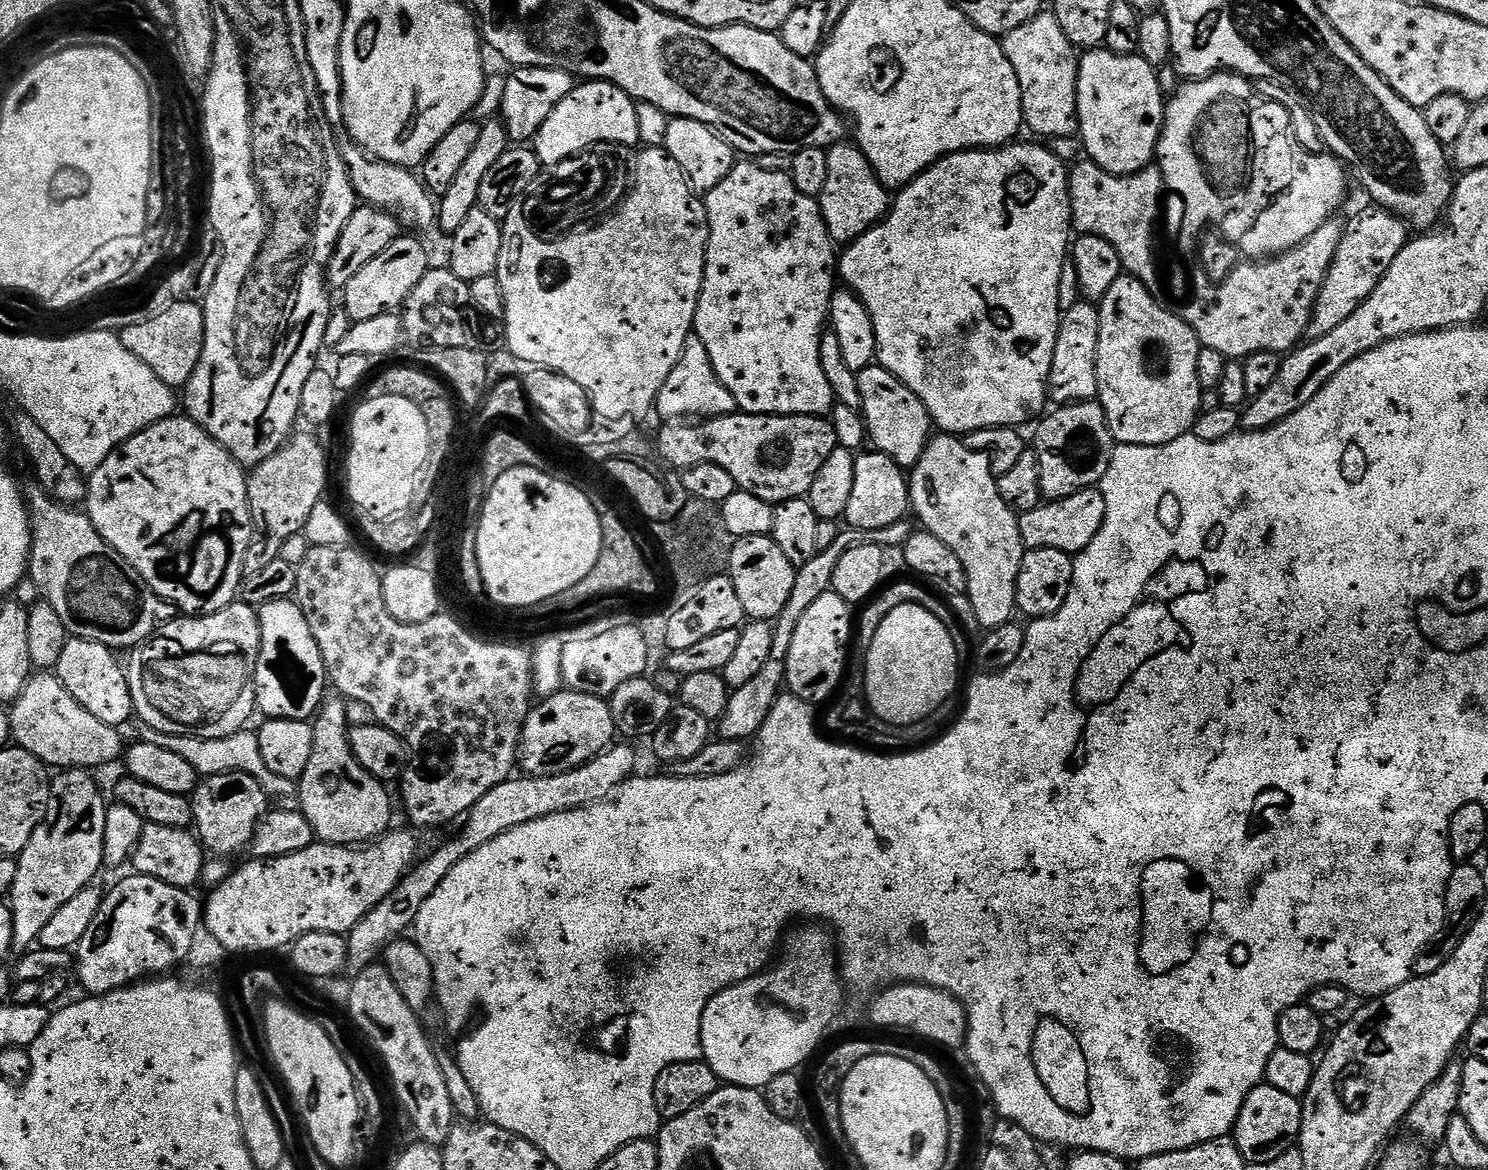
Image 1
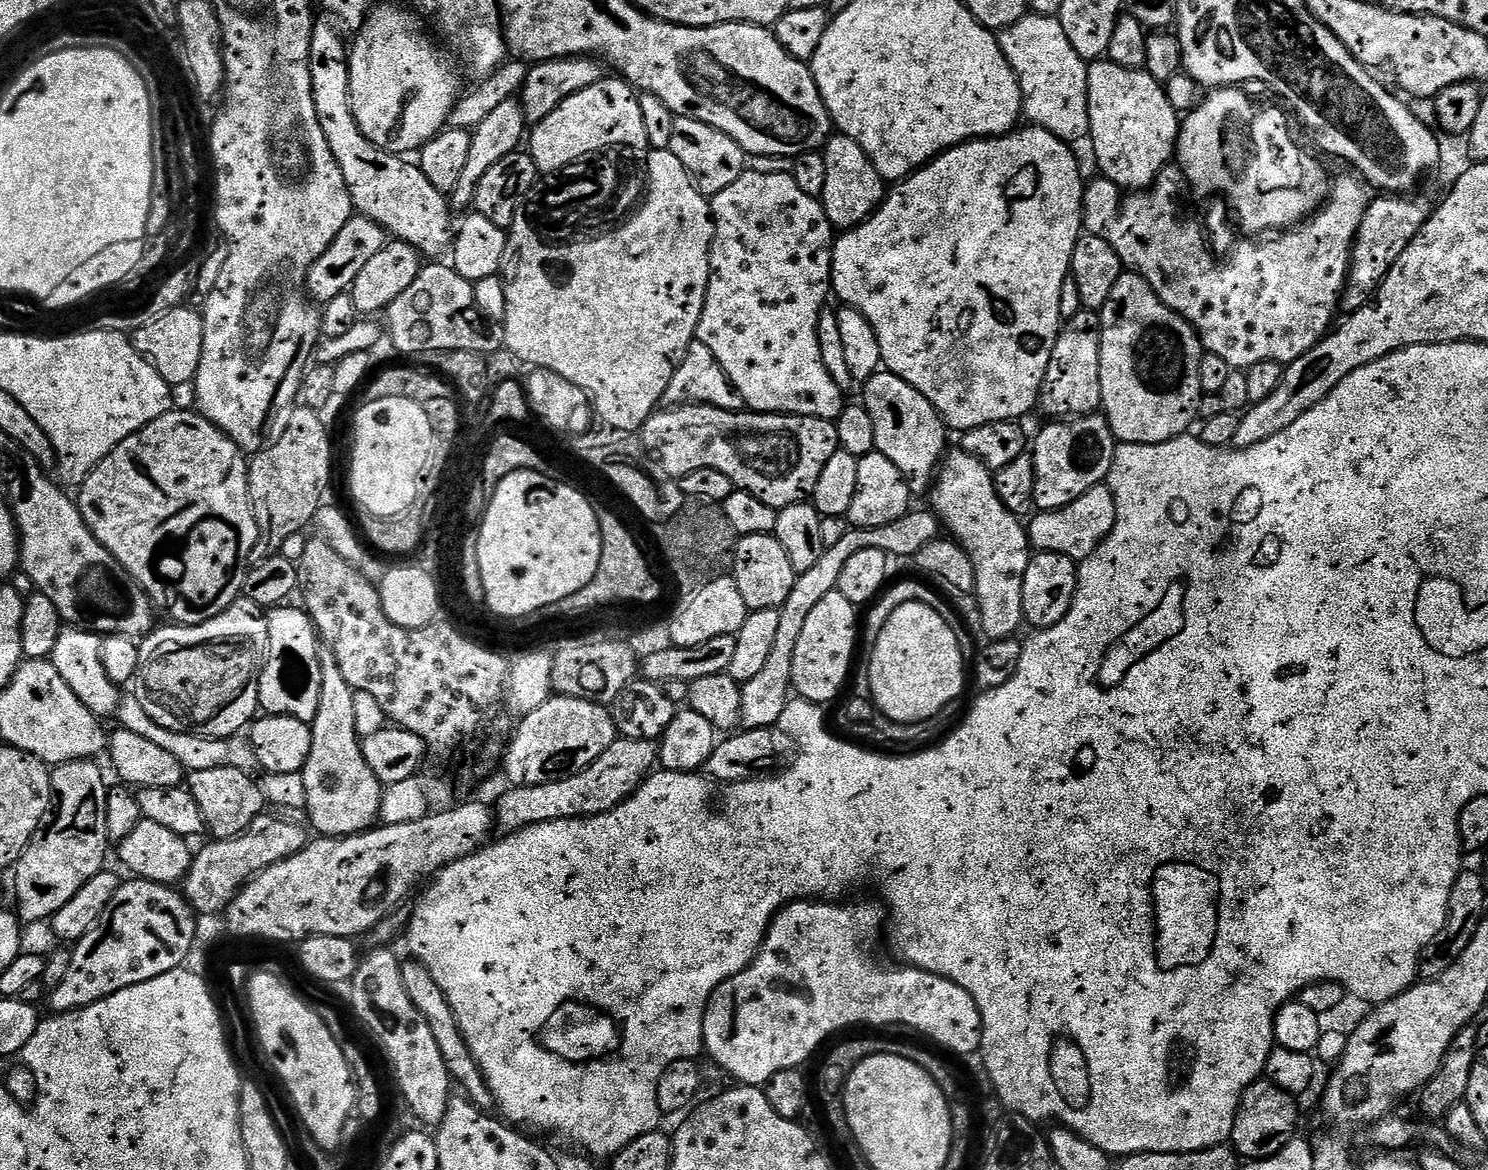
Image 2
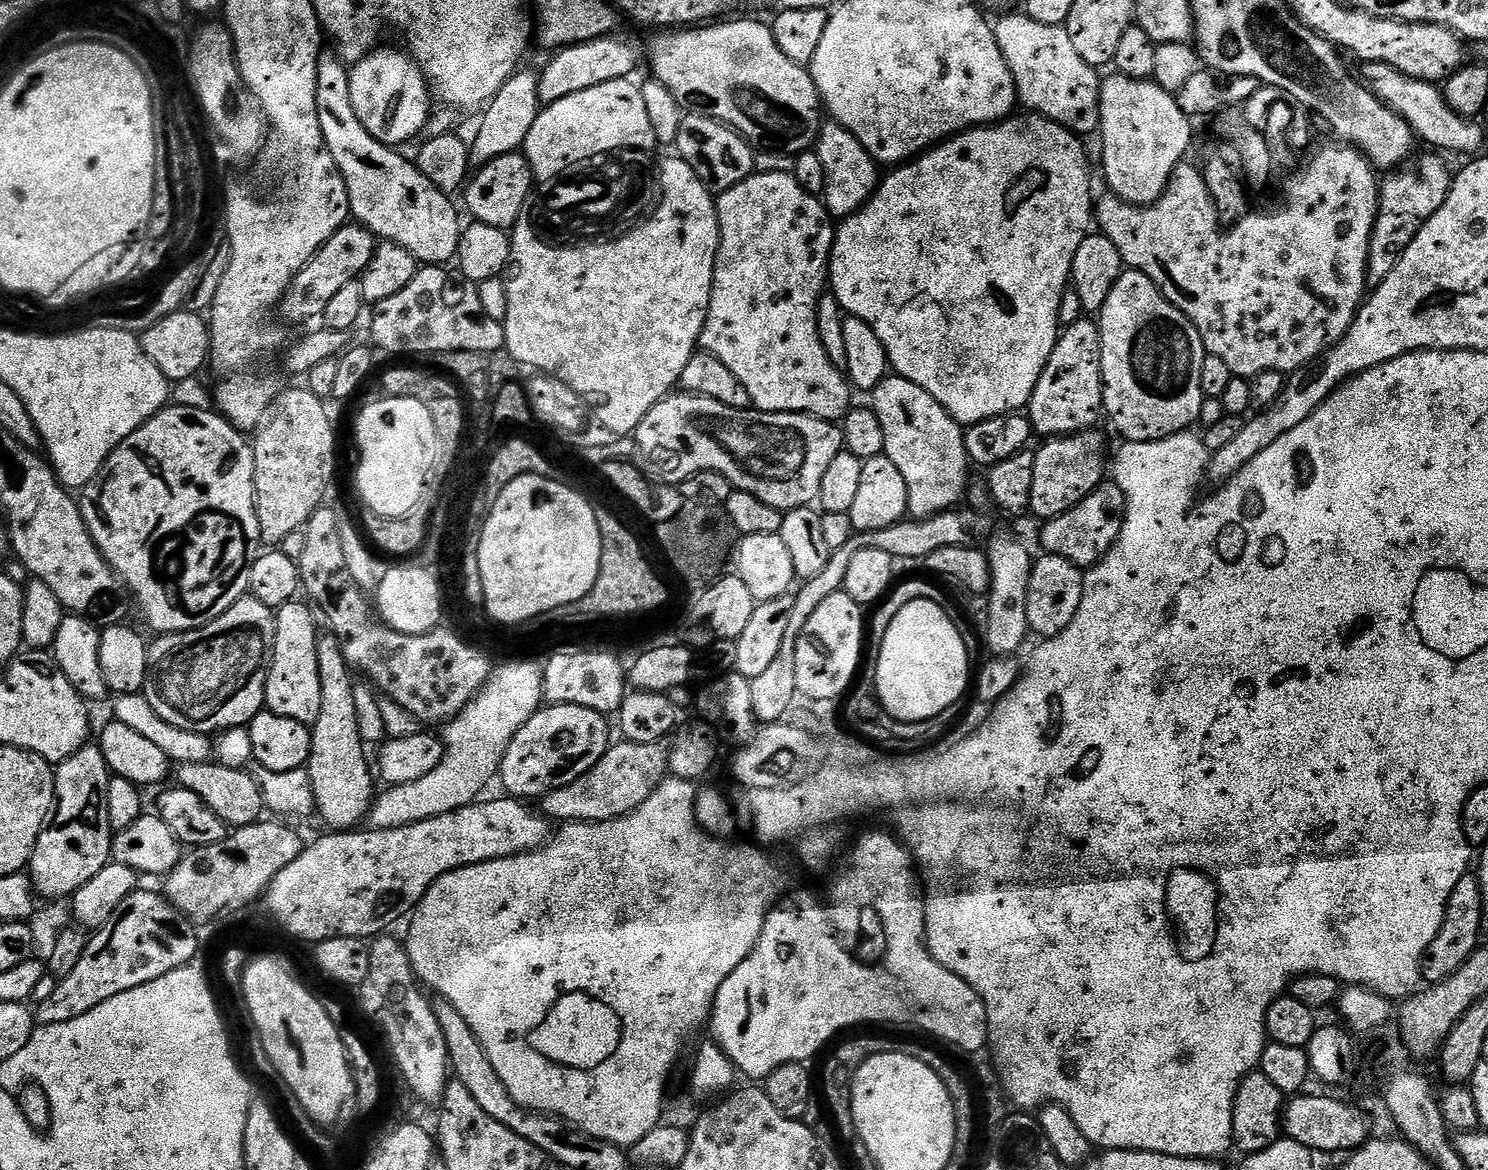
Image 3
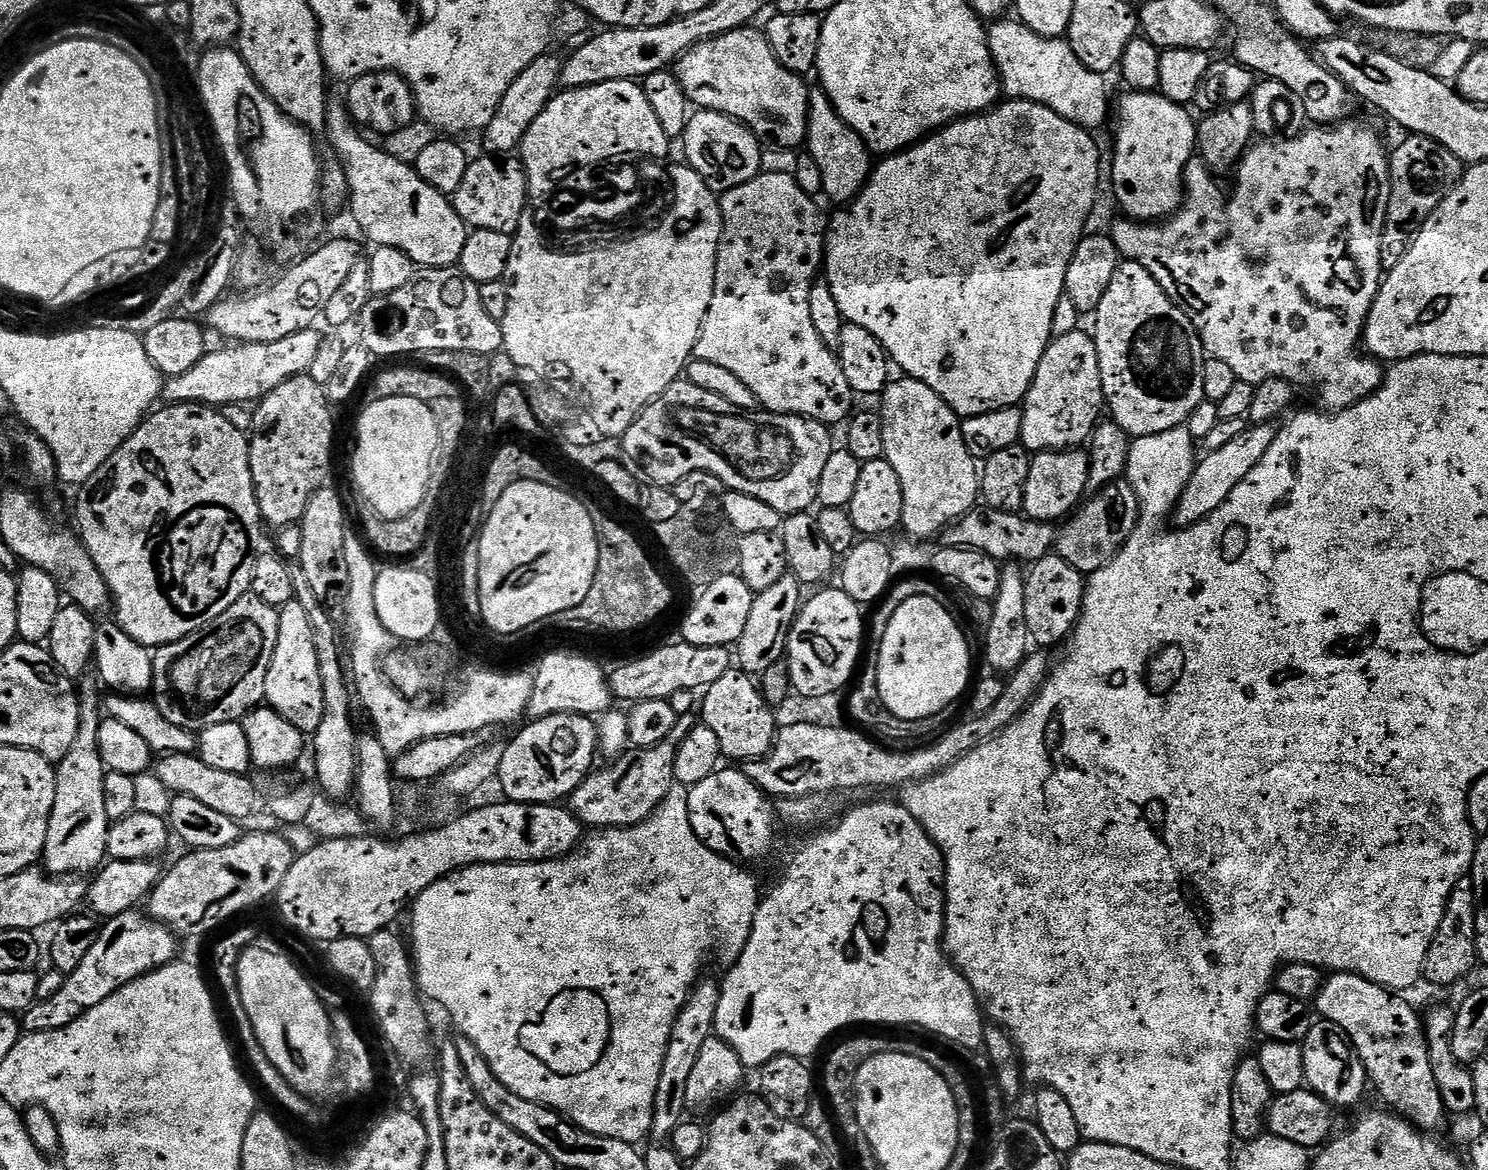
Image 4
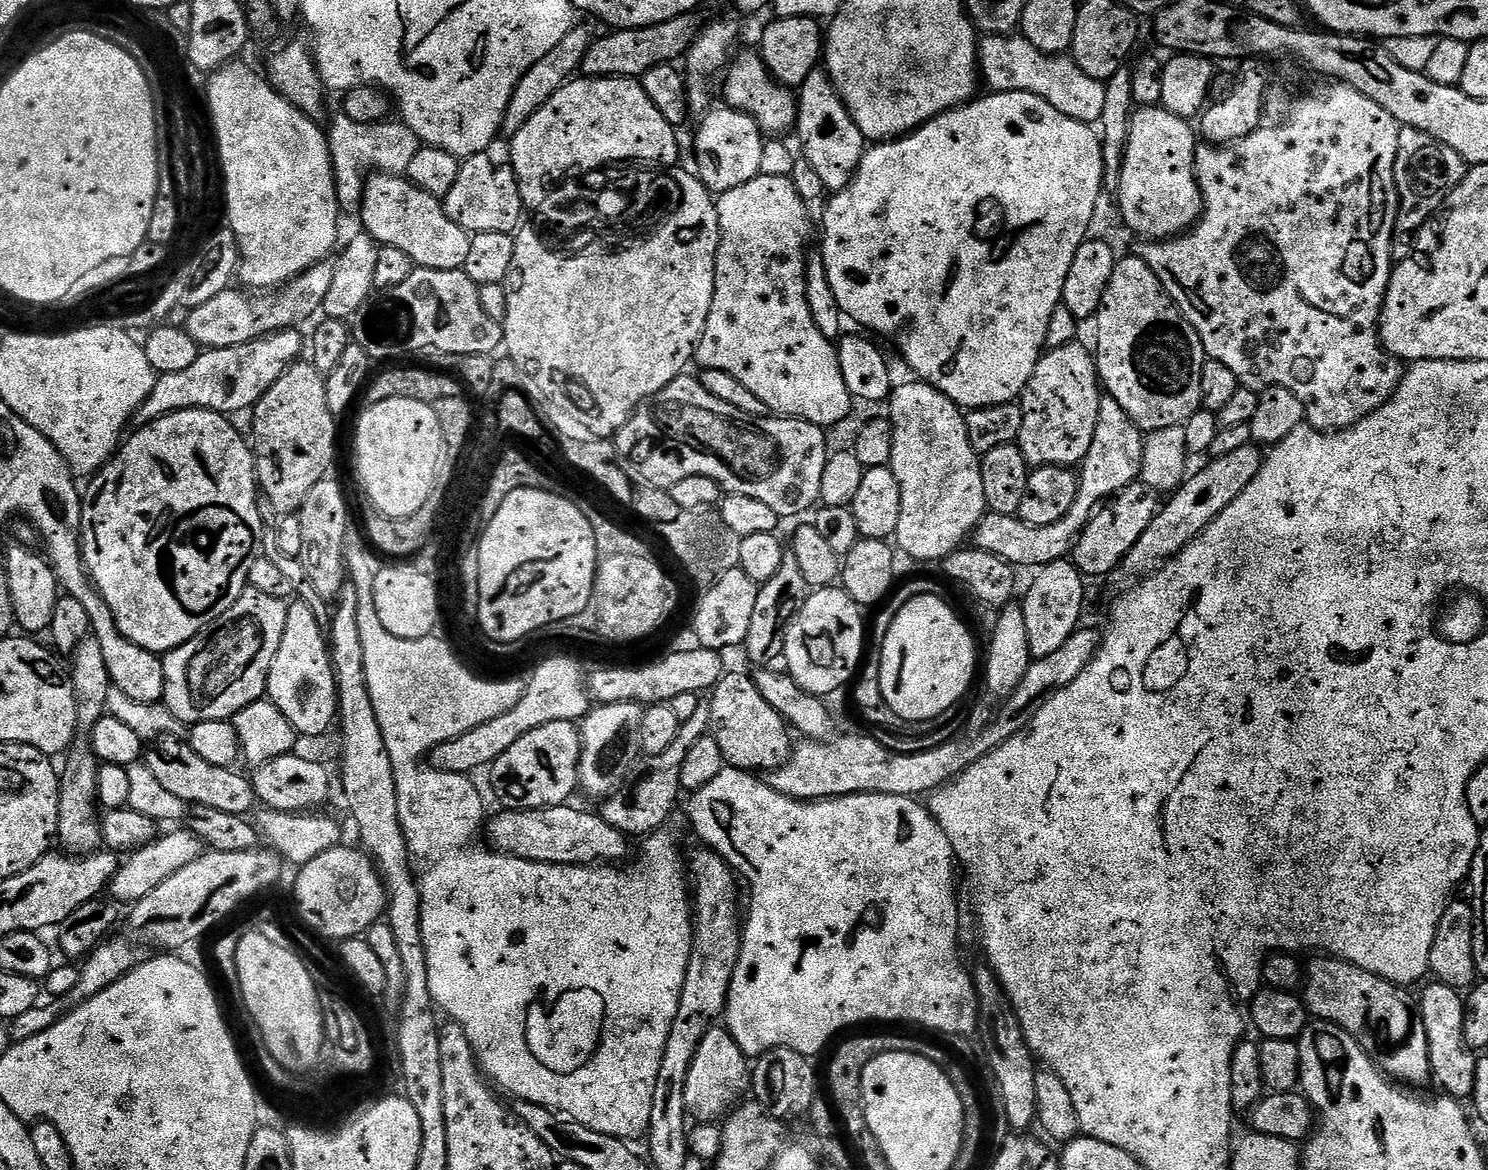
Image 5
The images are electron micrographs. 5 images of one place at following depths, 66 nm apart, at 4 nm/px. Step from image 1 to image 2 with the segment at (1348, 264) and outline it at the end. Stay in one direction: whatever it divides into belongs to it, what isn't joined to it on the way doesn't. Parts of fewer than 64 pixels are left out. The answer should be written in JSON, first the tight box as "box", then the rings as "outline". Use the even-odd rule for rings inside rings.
{"box":[1342,194,1433,314],"outline":[[[1380,194],[1369,203],[1366,214],[1362,214],[1362,226],[1358,226],[1356,241],[1352,247],[1352,263],[1348,269],[1348,281],[1342,295],[1342,308],[1351,314],[1375,297],[1380,283],[1398,262],[1402,250],[1414,242],[1422,226],[1432,216],[1433,201],[1420,196],[1417,200],[1408,194]]]}

